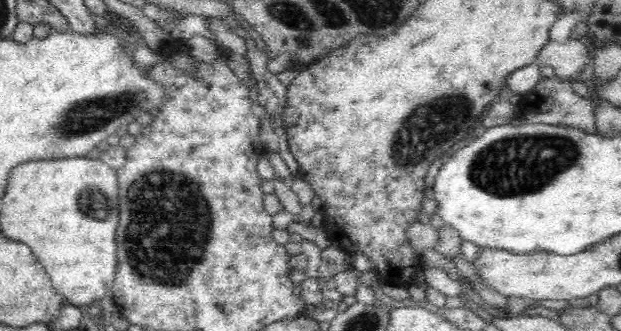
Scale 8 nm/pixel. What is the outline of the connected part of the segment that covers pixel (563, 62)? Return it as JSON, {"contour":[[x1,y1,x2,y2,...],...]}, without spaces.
{"contour":[[570,39,567,44,548,41,538,52,535,65,550,66,555,76,562,80,573,80,586,65,593,63,593,55,587,40]]}

